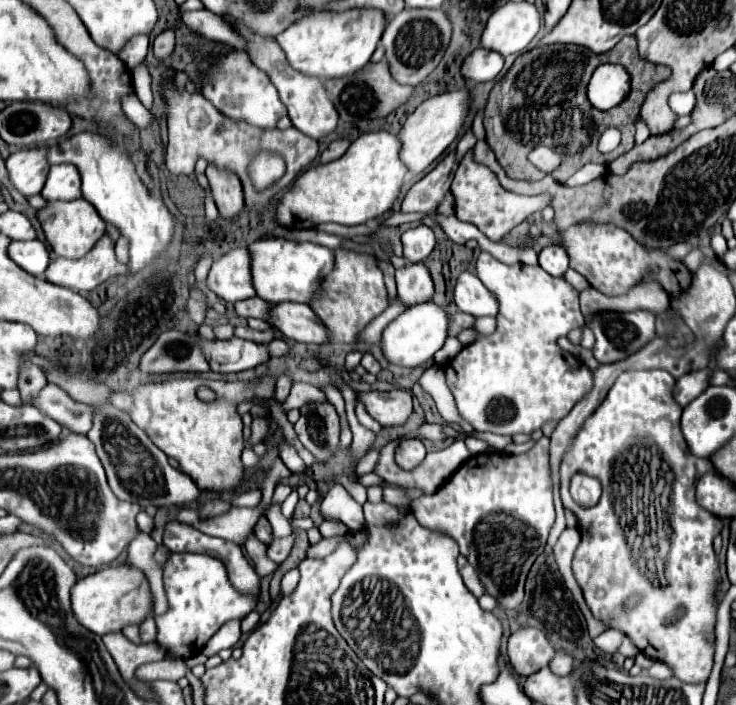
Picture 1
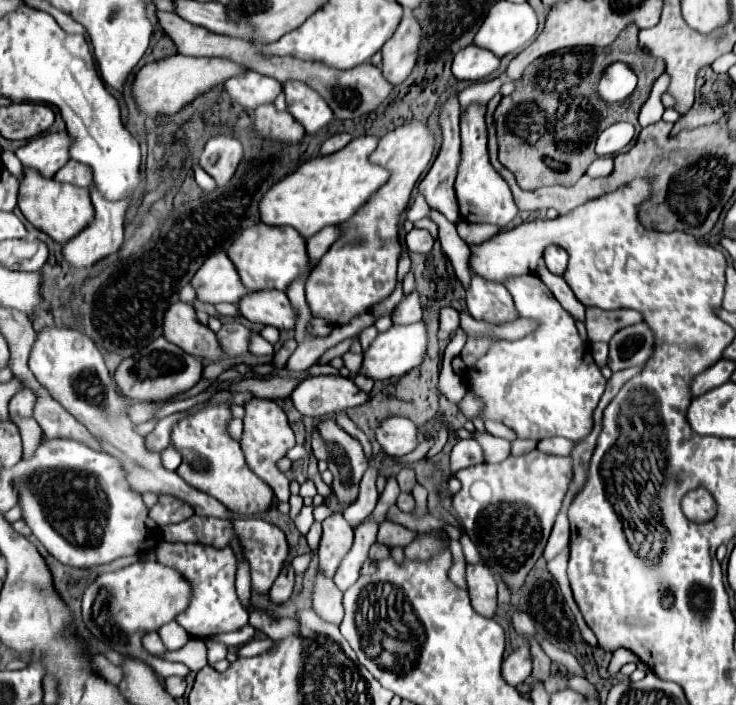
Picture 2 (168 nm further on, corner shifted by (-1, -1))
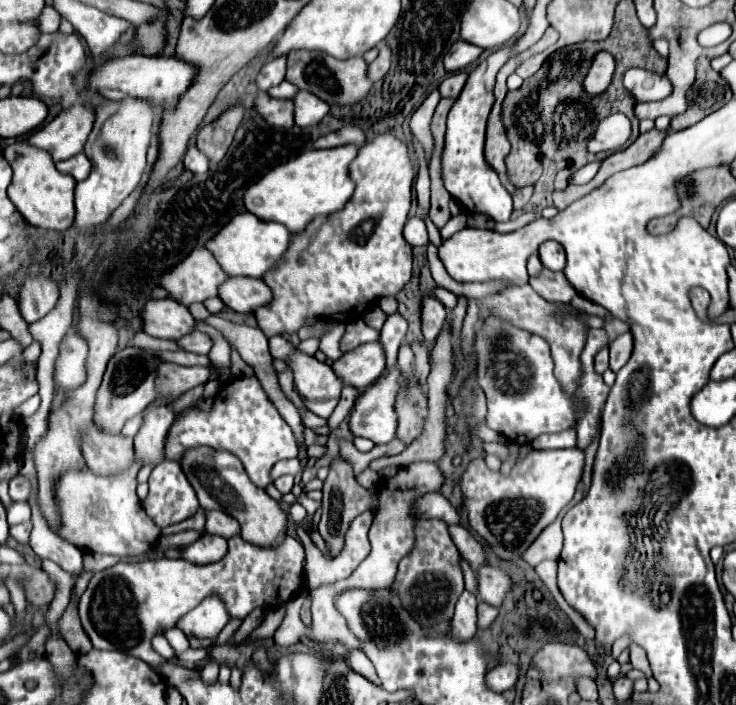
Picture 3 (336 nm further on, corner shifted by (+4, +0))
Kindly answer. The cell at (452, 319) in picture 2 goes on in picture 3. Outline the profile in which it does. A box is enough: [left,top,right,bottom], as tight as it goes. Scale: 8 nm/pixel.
[422,299,448,341]

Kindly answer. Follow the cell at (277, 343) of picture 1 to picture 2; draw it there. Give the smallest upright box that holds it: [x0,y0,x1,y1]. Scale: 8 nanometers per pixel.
[249,332,273,356]

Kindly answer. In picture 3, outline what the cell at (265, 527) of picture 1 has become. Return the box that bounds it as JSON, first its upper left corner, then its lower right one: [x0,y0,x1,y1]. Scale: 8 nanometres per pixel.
[80,535,304,667]

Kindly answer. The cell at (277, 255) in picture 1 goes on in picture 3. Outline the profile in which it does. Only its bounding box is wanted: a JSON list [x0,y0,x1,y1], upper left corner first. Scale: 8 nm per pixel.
[206,213,292,279]

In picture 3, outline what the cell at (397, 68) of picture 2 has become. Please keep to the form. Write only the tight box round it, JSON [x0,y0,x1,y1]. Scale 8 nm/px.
[368,43,392,81]

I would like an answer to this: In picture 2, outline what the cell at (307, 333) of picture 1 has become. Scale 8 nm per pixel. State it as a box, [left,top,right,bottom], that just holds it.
[237,292,295,330]

